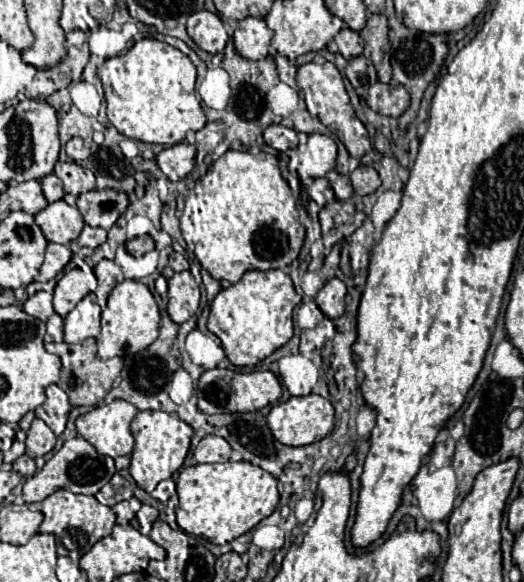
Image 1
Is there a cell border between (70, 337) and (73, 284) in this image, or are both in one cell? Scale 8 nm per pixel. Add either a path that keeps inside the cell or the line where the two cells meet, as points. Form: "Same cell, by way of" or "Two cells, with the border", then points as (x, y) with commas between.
Two cells, with the border (64, 319), (76, 307), (76, 304), (78, 304), (78, 302), (80, 302), (82, 298), (85, 298), (88, 294), (90, 294), (90, 292), (92, 292)

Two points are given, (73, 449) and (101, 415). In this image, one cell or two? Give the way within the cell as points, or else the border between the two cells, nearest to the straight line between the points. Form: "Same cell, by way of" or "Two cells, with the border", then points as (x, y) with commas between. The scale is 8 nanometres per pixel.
Two cells, with the border (78, 435), (85, 438), (92, 446), (95, 446), (101, 455), (114, 459)

